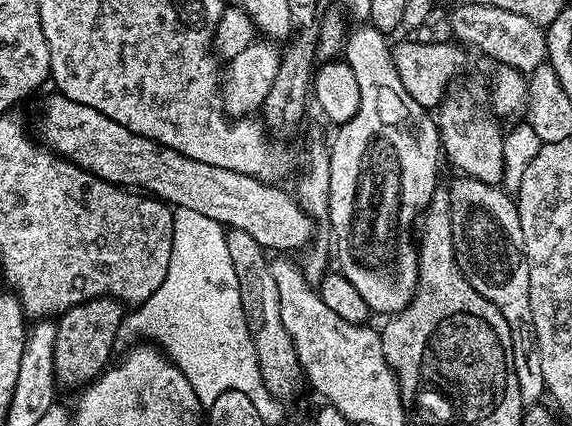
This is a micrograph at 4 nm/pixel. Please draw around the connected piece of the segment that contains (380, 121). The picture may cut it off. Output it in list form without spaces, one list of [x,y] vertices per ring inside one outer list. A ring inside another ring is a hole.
[[[369,23],[360,25],[363,25],[360,29],[352,28],[348,32],[342,56],[347,65],[353,67],[357,87],[361,87],[361,107],[353,119],[334,130],[335,138],[329,141],[331,217],[351,221],[351,225],[341,226],[335,237],[335,245],[339,248],[337,269],[345,279],[349,279],[349,283],[353,283],[353,287],[357,287],[372,314],[394,315],[411,302],[419,282],[419,251],[412,244],[411,229],[407,225],[414,221],[416,224],[437,188],[435,180],[439,177],[441,162],[439,126],[436,118],[423,109],[409,91],[405,91],[405,83],[401,83],[397,67],[393,67],[392,46],[387,45],[388,38]]]

